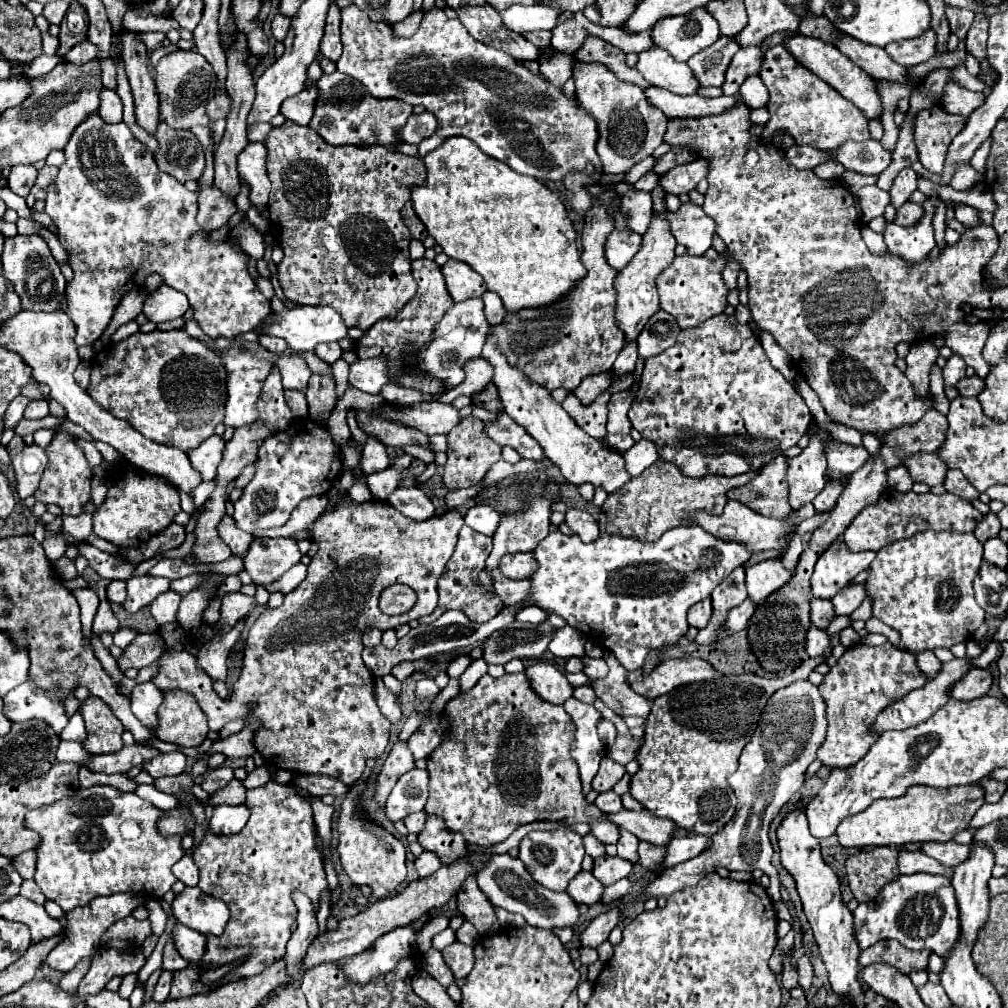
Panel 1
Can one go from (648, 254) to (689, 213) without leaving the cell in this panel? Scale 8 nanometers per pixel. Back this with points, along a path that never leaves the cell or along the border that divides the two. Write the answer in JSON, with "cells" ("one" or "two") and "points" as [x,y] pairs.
{"cells":"two","points":[[670,212],[666,216],[666,218],[669,220],[670,230],[673,232],[674,238],[677,240],[678,244]]}

